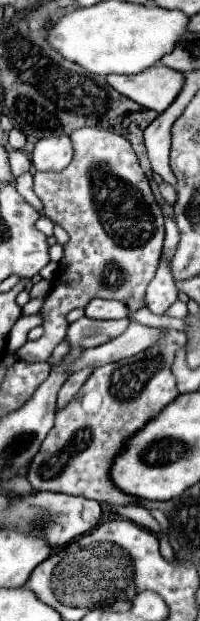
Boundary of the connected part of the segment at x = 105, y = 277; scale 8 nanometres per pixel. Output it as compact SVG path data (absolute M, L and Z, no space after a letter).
M77 129L71 135L71 143L75 149L71 165L61 173L35 173L35 193L43 201L43 211L51 221L59 223L67 233L69 241L63 245L65 249L65 265L57 271L57 279L53 281L53 287L49 295L43 301L43 307L39 315L43 317L43 337L37 341L27 341L23 347L17 349L17 357L27 363L47 361L53 353L53 349L65 339L67 333L67 319L65 315L77 307L85 307L91 299L103 297L103 299L119 299L123 301L131 311L137 311L145 305L145 289L155 275L157 263L161 259L163 251L163 213L157 205L153 191L149 187L149 179L143 173L139 159L131 147L131 143L113 131L103 129Z

